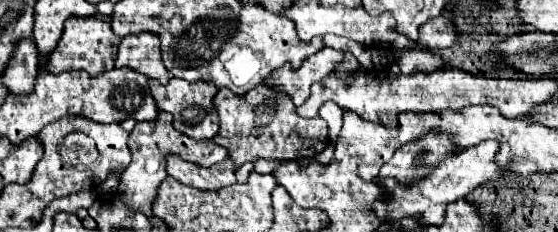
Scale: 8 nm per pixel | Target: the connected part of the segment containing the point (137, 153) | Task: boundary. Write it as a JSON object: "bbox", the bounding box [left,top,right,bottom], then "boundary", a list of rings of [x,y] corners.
{"bbox":[118,112,210,215],"boundary":[[[160,112],[156,121],[142,121],[136,123],[136,127],[130,133],[128,145],[132,151],[132,163],[126,167],[126,171],[120,177],[120,185],[118,185],[118,197],[130,205],[130,209],[136,209],[144,215],[152,215],[152,197],[156,197],[156,187],[160,185],[160,181],[164,181],[164,157],[168,153],[176,153],[180,157],[184,157],[186,161],[194,161],[194,163],[210,163],[210,159],[204,157],[196,157],[196,149],[200,149],[200,143],[184,133],[178,133],[172,127],[172,114],[168,112]]]}

